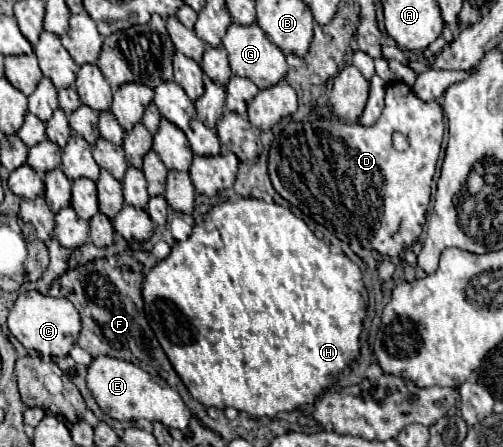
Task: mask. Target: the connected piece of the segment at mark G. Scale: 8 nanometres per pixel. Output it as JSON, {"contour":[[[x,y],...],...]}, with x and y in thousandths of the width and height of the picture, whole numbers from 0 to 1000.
{"contour":[[[461,54],[445,81],[445,107],[453,116],[461,161],[469,170],[501,179],[517,201],[553,188],[557,179],[565,179],[565,170],[573,161],[573,143],[569,143],[561,112],[533,89],[533,81],[517,67],[513,54],[497,54],[497,58]]]}

